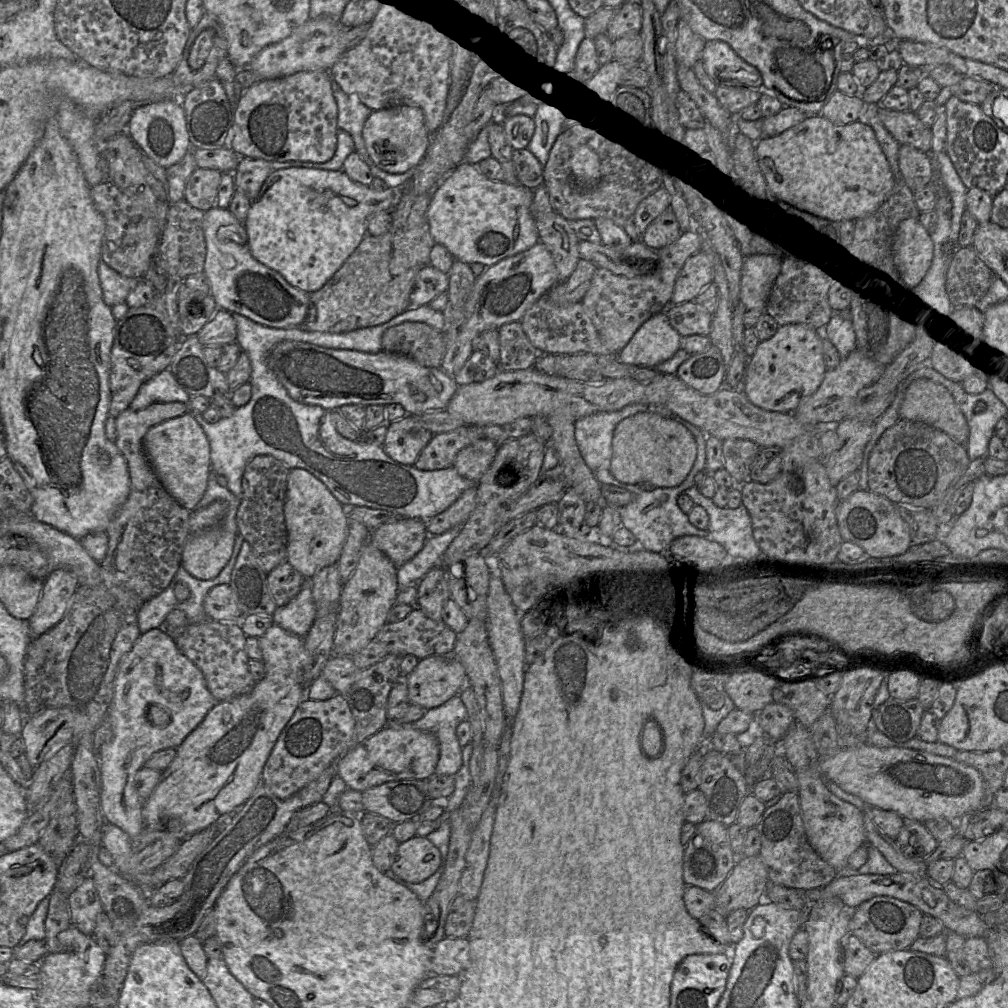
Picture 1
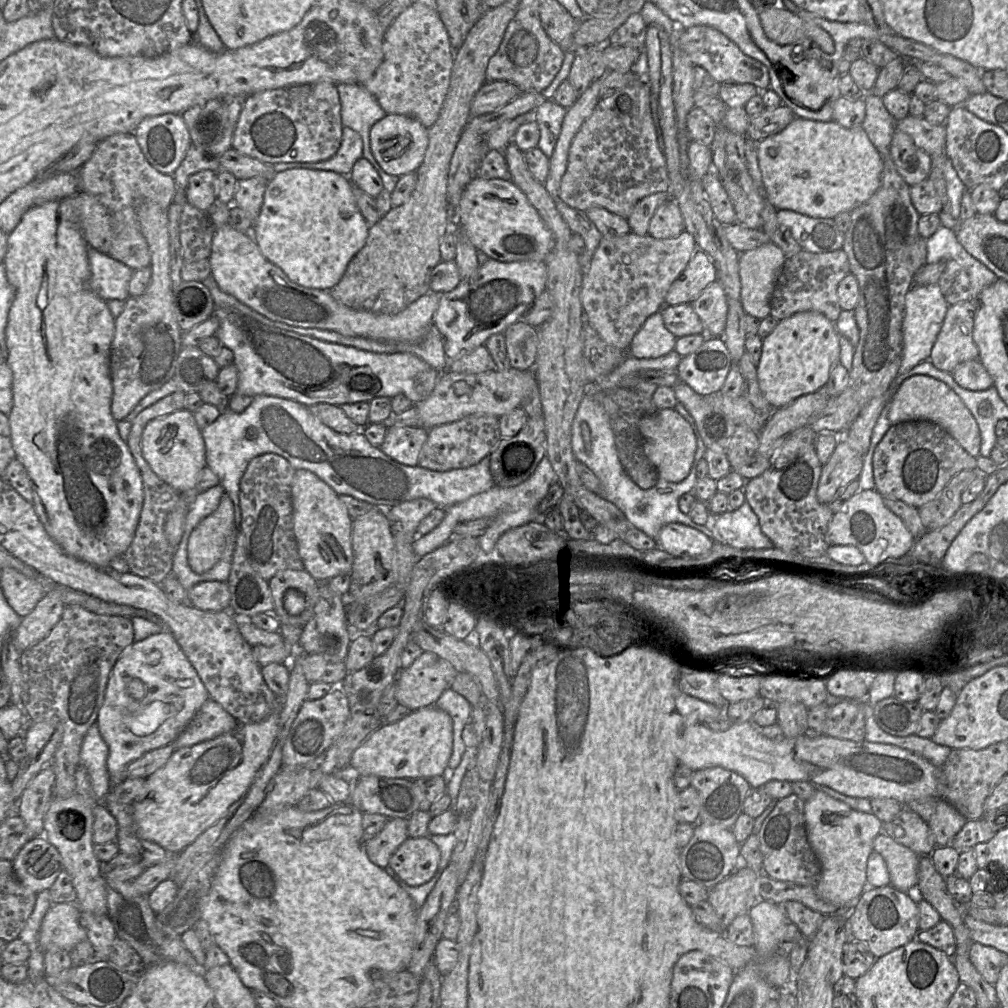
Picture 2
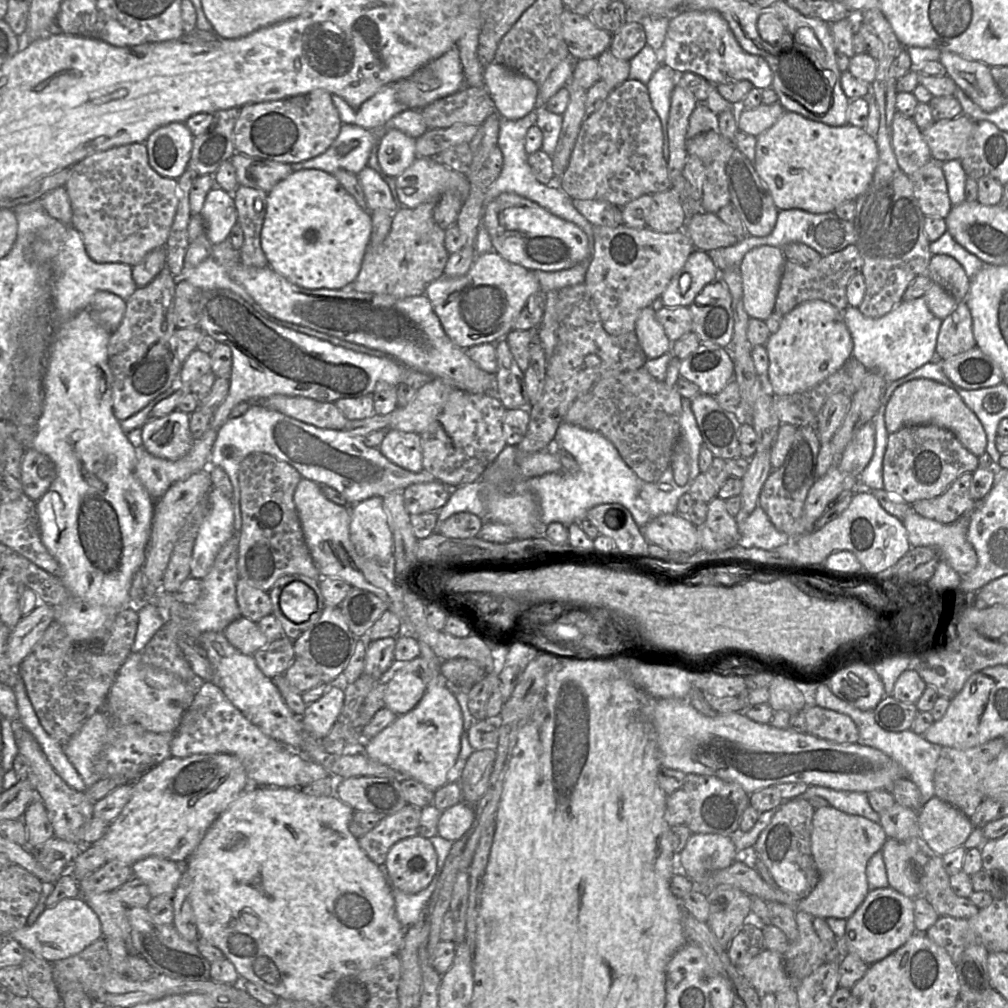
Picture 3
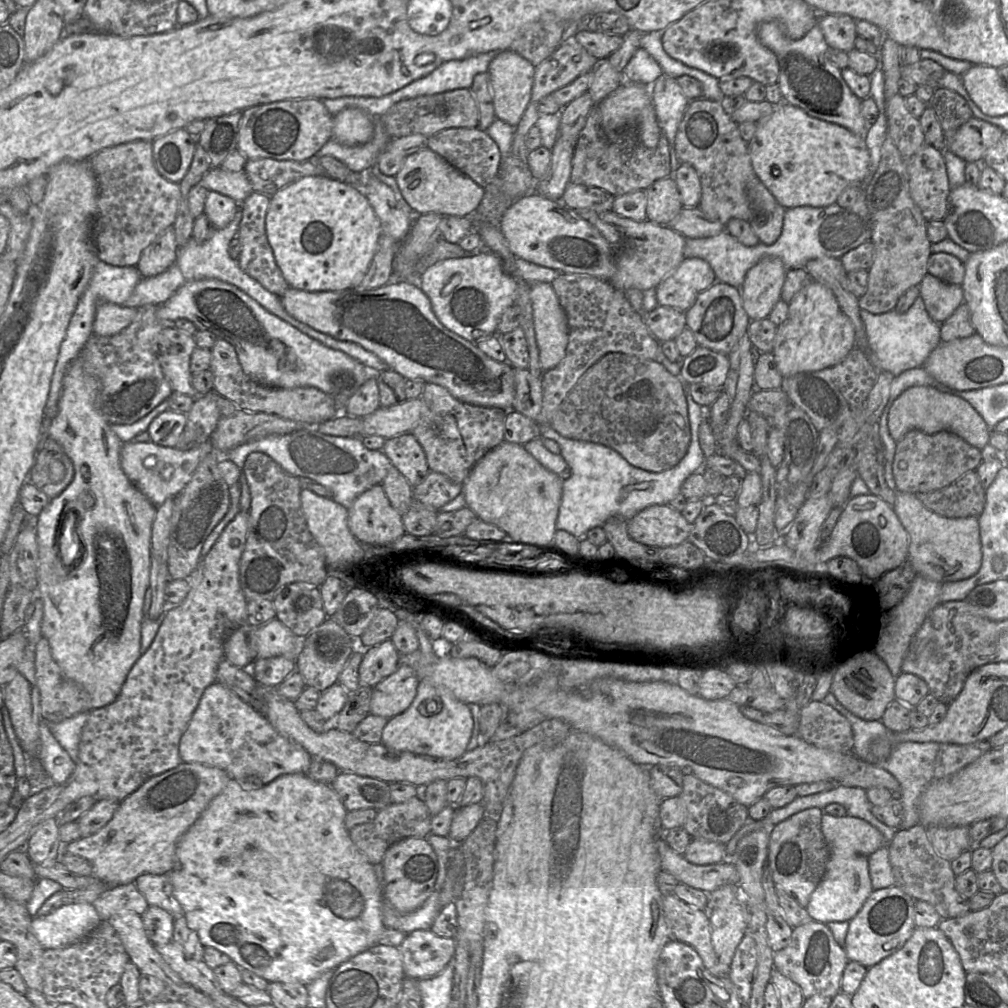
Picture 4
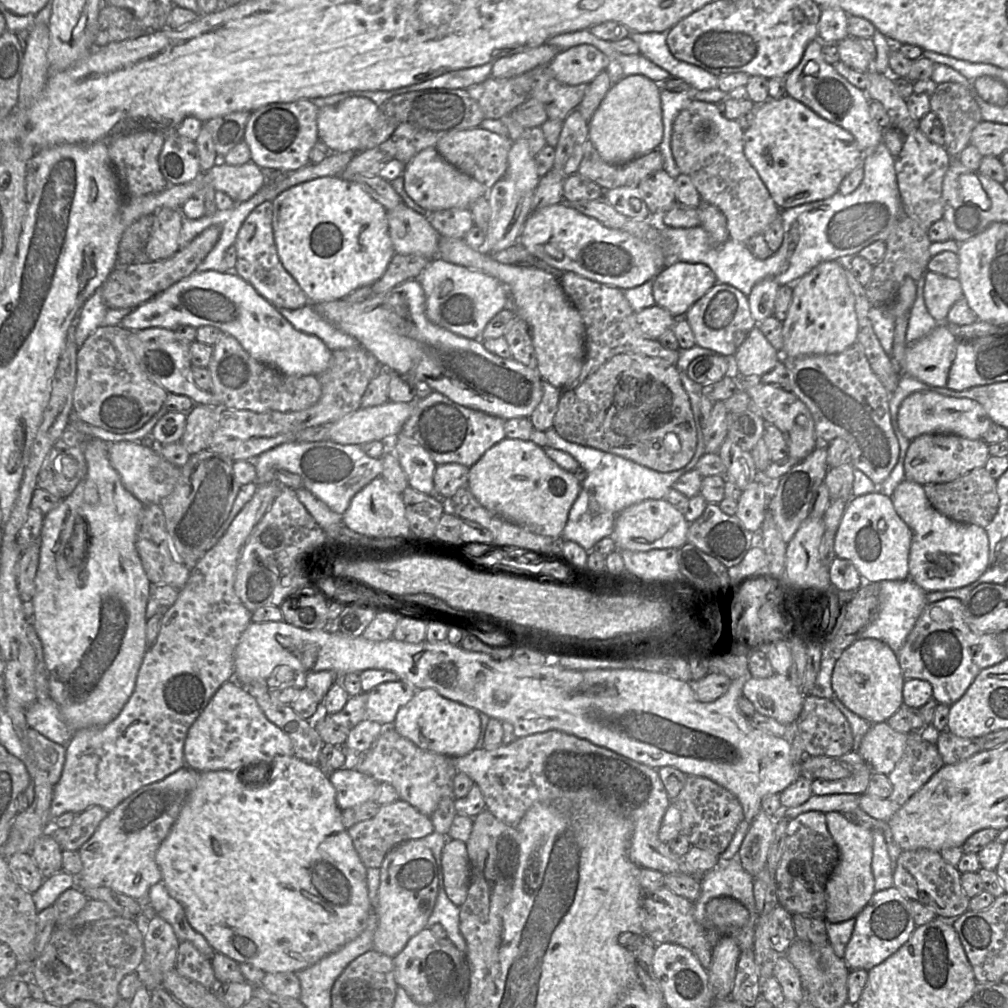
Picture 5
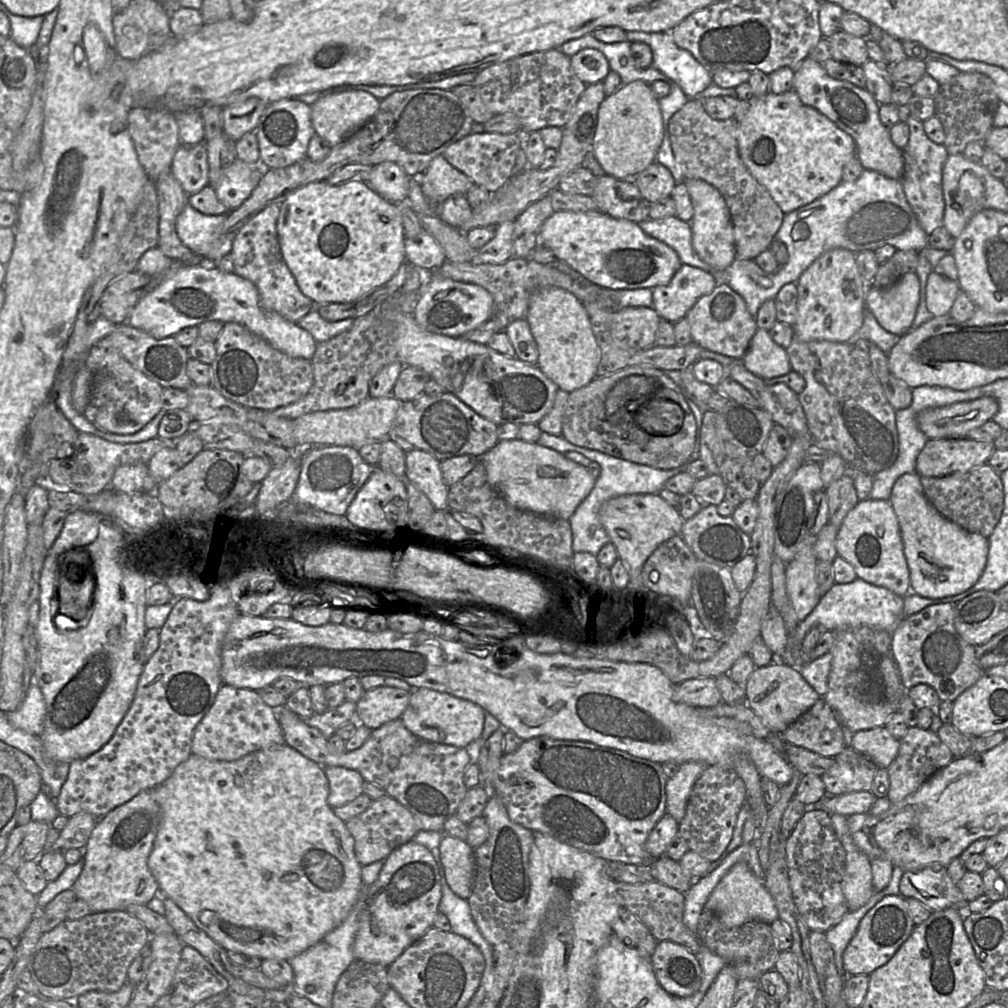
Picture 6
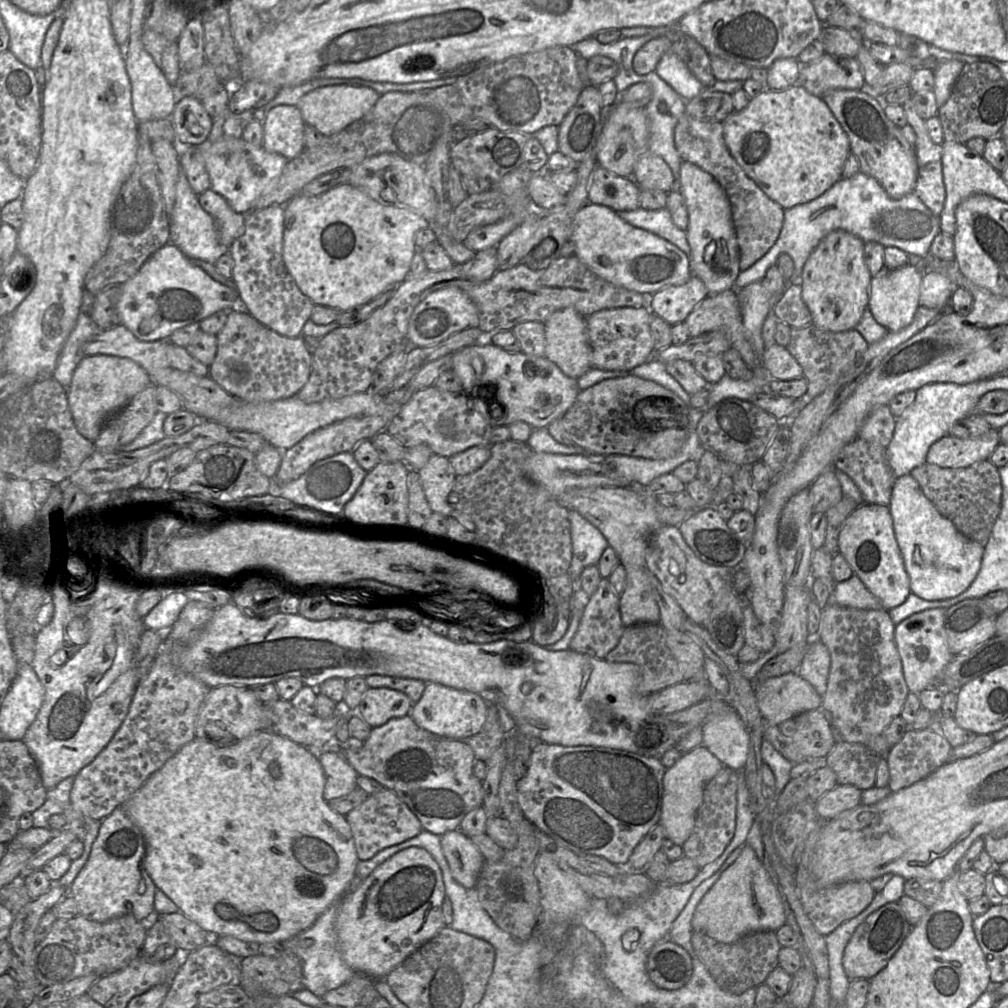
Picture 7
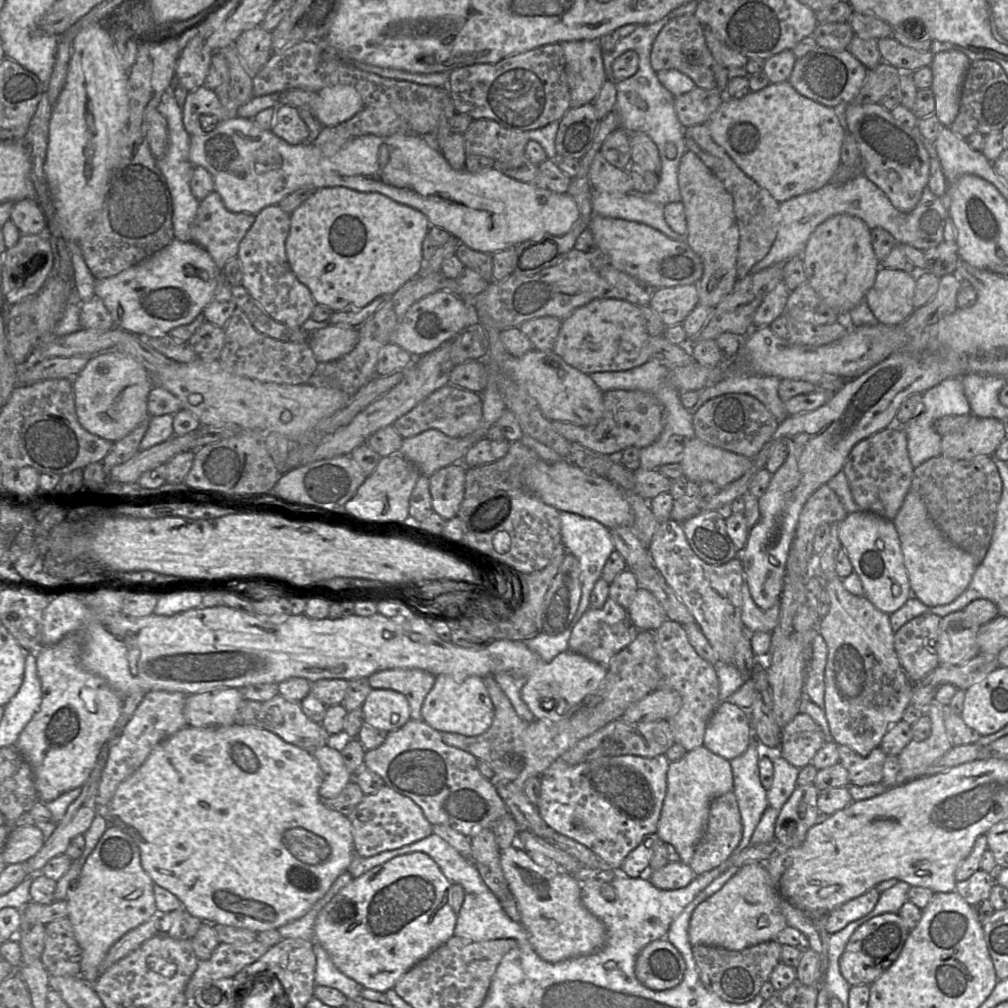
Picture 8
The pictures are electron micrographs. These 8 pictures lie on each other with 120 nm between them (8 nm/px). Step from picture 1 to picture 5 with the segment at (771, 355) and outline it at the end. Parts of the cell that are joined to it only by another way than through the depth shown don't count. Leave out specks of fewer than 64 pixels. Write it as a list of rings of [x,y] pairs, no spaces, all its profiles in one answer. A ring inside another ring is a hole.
[[[823,262],[795,283],[788,315],[783,321],[782,356],[838,354],[857,343],[855,296],[847,282],[844,262]]]

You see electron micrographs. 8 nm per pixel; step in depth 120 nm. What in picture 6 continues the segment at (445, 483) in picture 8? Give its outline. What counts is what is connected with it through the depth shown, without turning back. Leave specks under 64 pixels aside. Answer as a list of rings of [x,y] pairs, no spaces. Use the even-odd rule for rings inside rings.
[[[423,450],[406,452],[406,480],[415,485],[432,503],[436,511],[448,510],[448,486],[445,484],[440,463]]]

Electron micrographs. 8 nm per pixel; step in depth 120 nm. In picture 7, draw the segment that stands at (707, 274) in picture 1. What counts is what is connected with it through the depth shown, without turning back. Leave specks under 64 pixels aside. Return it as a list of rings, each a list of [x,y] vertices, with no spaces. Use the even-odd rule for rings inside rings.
[[[692,274],[682,285],[664,287],[653,293],[648,298],[648,308],[672,326],[684,322],[708,295],[702,280]]]

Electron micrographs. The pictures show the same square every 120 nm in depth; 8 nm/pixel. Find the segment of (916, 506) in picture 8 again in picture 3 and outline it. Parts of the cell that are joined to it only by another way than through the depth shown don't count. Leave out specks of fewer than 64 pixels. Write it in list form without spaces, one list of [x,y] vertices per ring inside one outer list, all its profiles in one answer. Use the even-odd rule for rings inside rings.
[[[910,507],[902,522],[911,547],[937,548],[940,560],[945,560],[960,575],[976,567],[977,554],[967,540],[970,514],[962,515],[953,523],[943,524],[920,516]]]

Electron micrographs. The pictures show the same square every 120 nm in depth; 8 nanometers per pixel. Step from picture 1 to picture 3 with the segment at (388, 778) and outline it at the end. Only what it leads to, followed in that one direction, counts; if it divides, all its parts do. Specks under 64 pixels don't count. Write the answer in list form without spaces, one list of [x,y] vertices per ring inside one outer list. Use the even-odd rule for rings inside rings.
[[[419,642],[420,656],[424,658],[430,669],[430,680],[419,703],[406,714],[399,715],[385,729],[365,742],[367,755],[372,760],[387,765],[401,777],[410,777],[425,785],[434,793],[451,780],[451,776],[459,769],[458,756],[461,749],[463,732],[463,715],[461,707],[454,695],[452,687],[441,672],[442,660],[424,642]]]

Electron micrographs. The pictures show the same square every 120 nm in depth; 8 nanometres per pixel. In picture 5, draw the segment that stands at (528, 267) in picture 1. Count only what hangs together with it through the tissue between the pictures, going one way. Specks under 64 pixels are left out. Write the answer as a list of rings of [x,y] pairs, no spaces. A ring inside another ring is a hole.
[[[440,257],[430,260],[416,278],[426,296],[426,314],[435,324],[470,339],[479,339],[488,322],[505,308],[509,287],[483,272],[447,262]]]

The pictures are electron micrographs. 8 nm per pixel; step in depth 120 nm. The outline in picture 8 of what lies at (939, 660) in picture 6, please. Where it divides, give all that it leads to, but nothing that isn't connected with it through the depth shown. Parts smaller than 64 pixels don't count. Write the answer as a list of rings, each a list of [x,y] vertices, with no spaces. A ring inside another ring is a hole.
[[[925,613],[904,624],[894,634],[902,668],[912,683],[922,680],[939,664],[937,641],[941,617]]]

